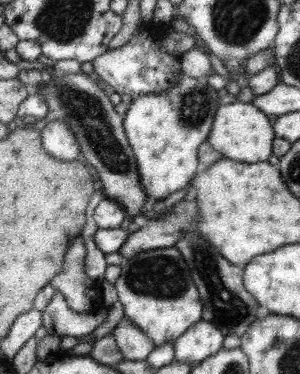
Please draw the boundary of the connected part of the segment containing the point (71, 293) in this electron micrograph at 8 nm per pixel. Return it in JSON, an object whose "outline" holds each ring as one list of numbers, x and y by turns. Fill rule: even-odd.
{"outline":[[77,237,64,256,64,268,51,281,55,291,60,291,70,309,77,313,92,312,94,301,101,297,101,285,84,272,86,246,83,237]]}

